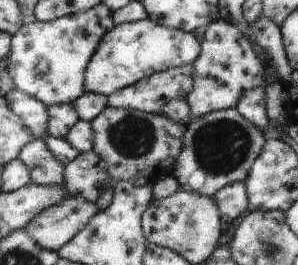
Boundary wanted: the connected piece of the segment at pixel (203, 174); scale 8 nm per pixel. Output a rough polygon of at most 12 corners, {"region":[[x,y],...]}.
{"region":[[236,107],[186,125],[171,175],[213,197],[245,182],[262,134]]}

